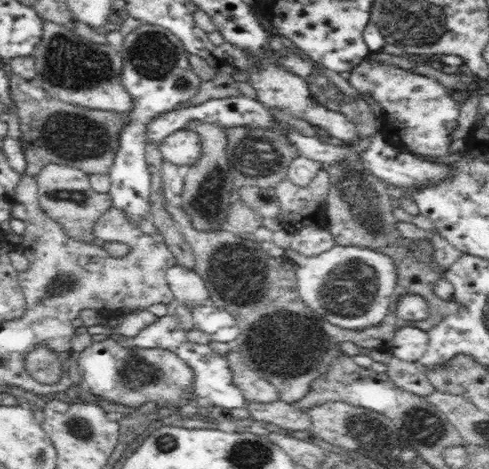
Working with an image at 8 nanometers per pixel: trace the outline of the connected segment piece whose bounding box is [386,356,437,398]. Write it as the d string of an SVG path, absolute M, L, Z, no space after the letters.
M390 356L386 365L388 368L386 373L392 382L402 390L426 398L431 398L437 393L428 380L427 374L418 363Z

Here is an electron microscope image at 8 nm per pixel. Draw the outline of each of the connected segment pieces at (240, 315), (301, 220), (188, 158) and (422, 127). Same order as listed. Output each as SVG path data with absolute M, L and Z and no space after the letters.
M168 199L165 200L165 208L190 245L195 256L194 271L207 286L209 302L236 317L236 350L251 370L276 387L286 402L300 400L310 390L311 382L329 370L333 358L344 353L340 350L340 342L350 342L382 354L386 352L386 358L394 354L394 334L400 328L412 327L410 322L398 320L398 315L392 312L370 330L346 330L330 324L299 297L294 264L286 256L270 257L253 237L234 236L222 229L198 230L190 226L188 213L180 206L172 206Z
M326 167L306 186L298 186L284 178L274 188L279 202L277 219L281 224L296 223L302 229L308 226L326 228L325 209L330 186L332 182Z
M177 130L167 136L161 143L160 151L163 159L176 166L192 166L201 158L202 148L200 137L191 130Z
M368 57L361 59L350 71L348 83L361 97L372 98L384 109L380 132L392 147L430 158L451 155L452 132L458 124L461 107L453 98L453 90L448 90L430 76L412 73L398 65L378 63Z

